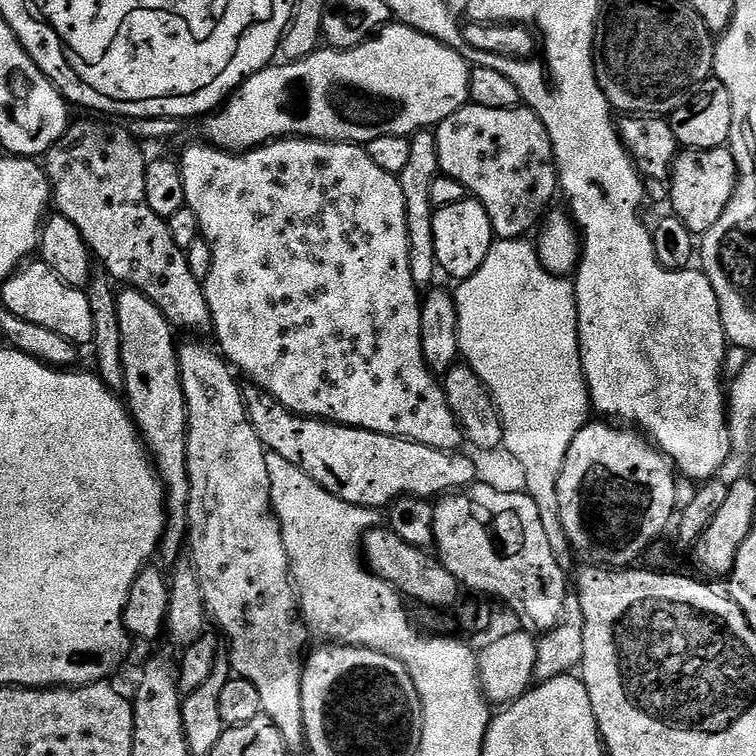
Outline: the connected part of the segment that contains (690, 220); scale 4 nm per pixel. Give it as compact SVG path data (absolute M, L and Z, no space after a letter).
M727 146L710 150L693 148L677 155L670 177L671 211L684 223L686 230L692 232L693 237L703 237L704 233L714 226L714 222L722 218L736 189L736 178L736 163L732 157L732 149Z

